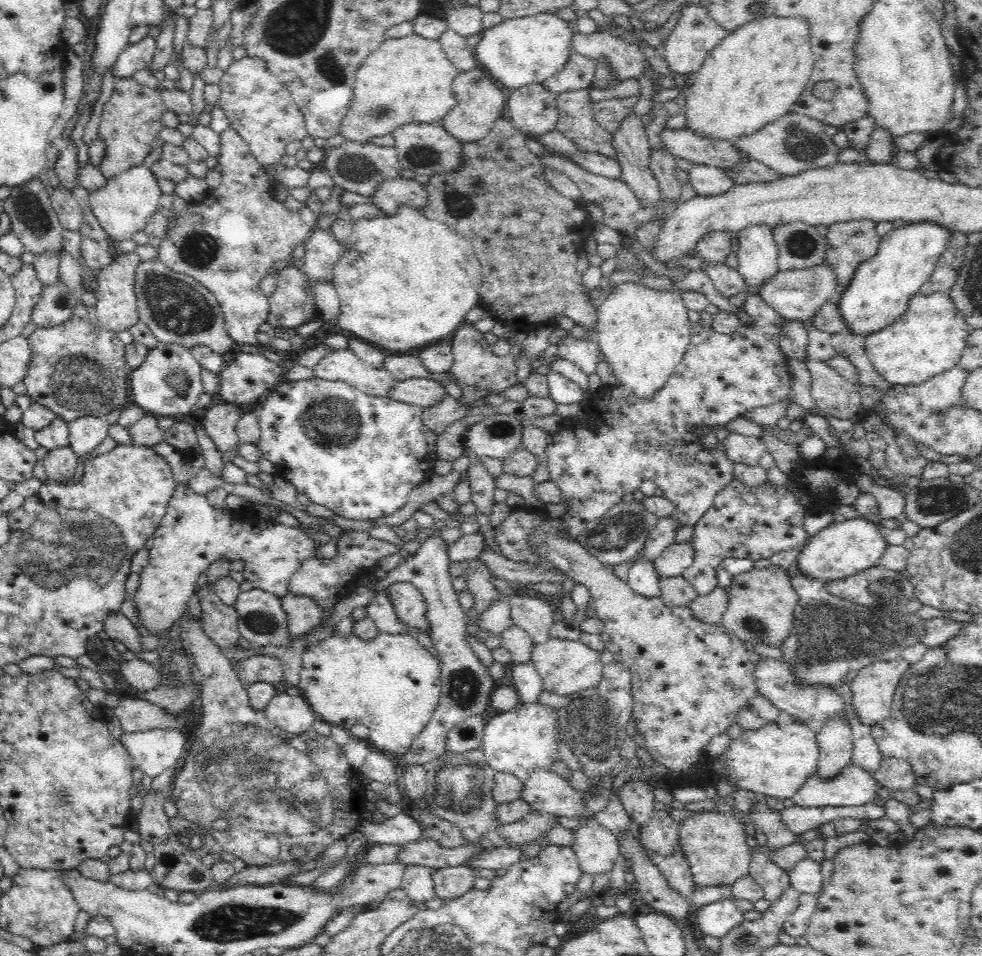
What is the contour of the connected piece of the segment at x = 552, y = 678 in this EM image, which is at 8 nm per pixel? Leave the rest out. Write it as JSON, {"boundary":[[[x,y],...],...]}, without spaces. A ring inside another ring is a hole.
{"boundary":[[[549,638],[544,644],[533,644],[531,660],[542,676],[544,690],[568,696],[582,690],[595,688],[602,680],[603,664],[601,652],[593,650],[579,640]]]}

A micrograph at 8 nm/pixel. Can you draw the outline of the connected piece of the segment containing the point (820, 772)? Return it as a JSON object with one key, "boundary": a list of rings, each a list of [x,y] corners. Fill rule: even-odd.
{"boundary":[[[844,714],[830,718],[816,733],[819,761],[815,776],[821,780],[830,780],[852,761],[853,732]]]}

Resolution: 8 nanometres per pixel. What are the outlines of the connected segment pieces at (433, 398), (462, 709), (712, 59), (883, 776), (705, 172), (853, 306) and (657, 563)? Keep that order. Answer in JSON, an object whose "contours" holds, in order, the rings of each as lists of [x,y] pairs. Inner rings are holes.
{"contours":[[[[410,378],[398,381],[389,395],[396,401],[425,409],[441,404],[446,396],[447,391],[441,382],[431,378]]],[[[430,534],[430,538],[420,544],[420,548],[405,562],[388,572],[385,579],[366,586],[374,585],[376,592],[387,590],[395,582],[411,582],[423,595],[426,602],[426,616],[429,624],[429,636],[441,662],[441,693],[431,721],[414,740],[404,758],[407,764],[425,765],[446,752],[448,732],[456,728],[468,716],[480,715],[490,703],[490,694],[494,692],[494,680],[490,668],[485,667],[478,657],[474,656],[468,643],[466,613],[459,602],[459,594],[453,587],[450,577],[449,545],[442,537]]],[[[765,16],[754,18],[730,31],[716,48],[708,52],[704,64],[692,76],[693,83],[687,86],[686,125],[698,136],[709,136],[734,141],[742,136],[750,136],[767,124],[791,113],[792,106],[800,98],[809,81],[816,59],[811,49],[809,24],[801,16]]],[[[890,756],[881,760],[873,777],[888,791],[915,789],[916,777],[911,764],[906,759]]],[[[694,164],[687,172],[697,196],[724,194],[737,185],[725,171],[710,164]]],[[[932,221],[906,222],[881,239],[878,252],[858,266],[846,290],[842,290],[839,312],[848,329],[861,339],[888,328],[907,312],[913,296],[930,280],[942,252],[950,246],[950,230]]],[[[692,541],[672,543],[658,558],[653,560],[654,567],[661,579],[680,576],[690,568],[695,558]]]]}

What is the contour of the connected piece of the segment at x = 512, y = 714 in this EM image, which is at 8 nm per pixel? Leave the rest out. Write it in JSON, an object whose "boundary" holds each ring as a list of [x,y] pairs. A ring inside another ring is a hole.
{"boundary":[[[538,701],[520,703],[515,709],[500,712],[486,722],[480,749],[494,770],[513,774],[524,785],[536,768],[552,769],[552,764],[560,758],[558,742],[562,738],[558,713],[554,707],[542,705]]]}

